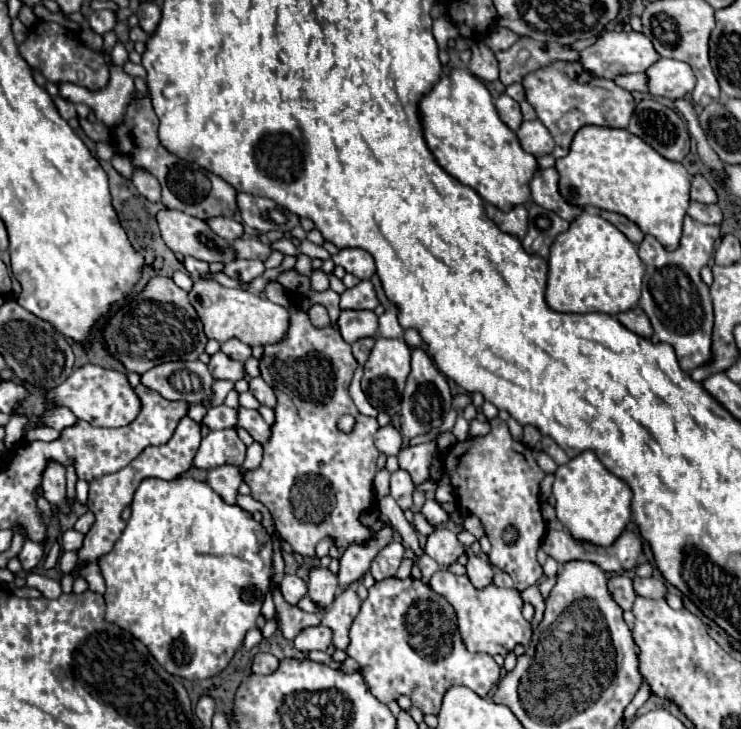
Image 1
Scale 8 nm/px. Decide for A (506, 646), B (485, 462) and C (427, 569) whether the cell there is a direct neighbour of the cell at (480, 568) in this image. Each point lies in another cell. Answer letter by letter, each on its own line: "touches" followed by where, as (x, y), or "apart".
A: touches (474, 585)
B: touches (490, 562)
C: apart

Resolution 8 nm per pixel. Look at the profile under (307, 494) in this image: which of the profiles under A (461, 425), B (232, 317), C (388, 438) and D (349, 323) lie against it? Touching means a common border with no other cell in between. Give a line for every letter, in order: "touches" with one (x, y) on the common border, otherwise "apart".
A: apart
B: touches (284, 333)
C: touches (373, 440)
D: touches (342, 337)

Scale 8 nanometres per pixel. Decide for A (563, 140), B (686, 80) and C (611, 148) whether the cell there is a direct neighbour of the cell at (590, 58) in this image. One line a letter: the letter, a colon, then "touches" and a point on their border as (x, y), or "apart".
A: touches (602, 76)
B: touches (651, 64)
C: apart

